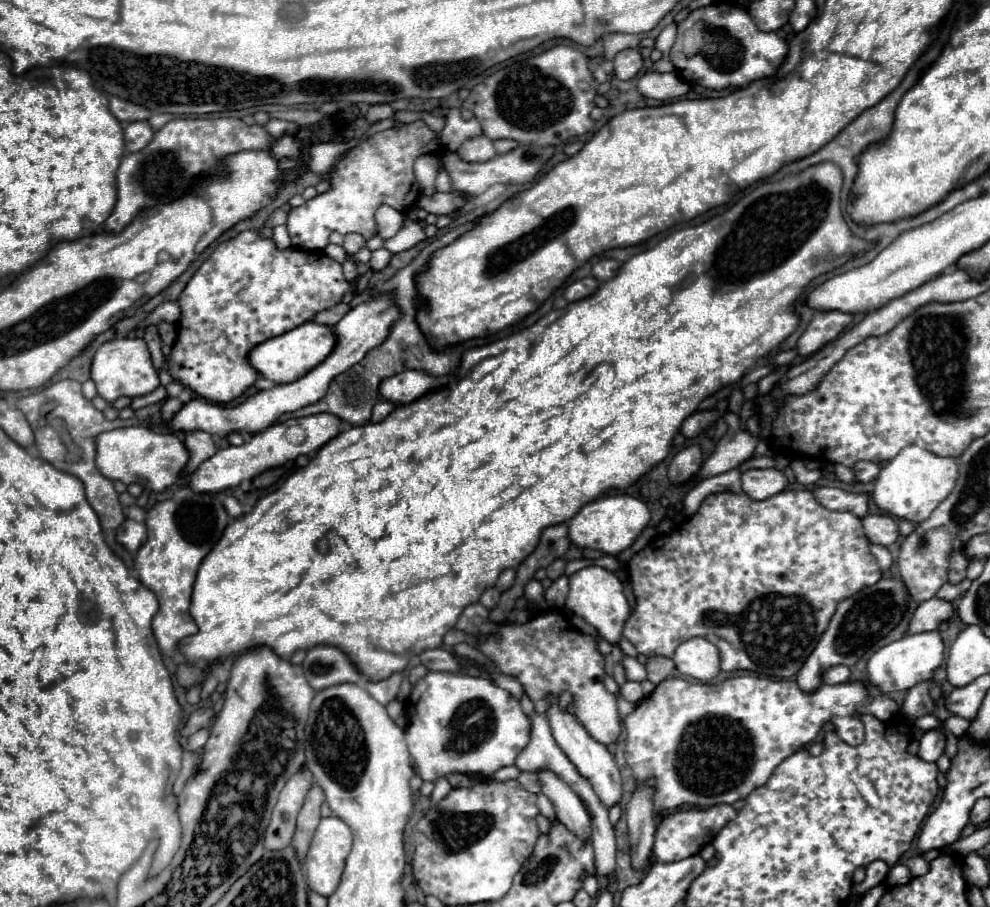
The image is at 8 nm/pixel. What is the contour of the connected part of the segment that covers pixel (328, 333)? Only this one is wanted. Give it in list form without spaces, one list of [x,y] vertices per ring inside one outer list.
[[[304,322],[298,328],[252,348],[250,364],[260,372],[262,378],[268,378],[276,384],[288,384],[308,374],[320,362],[324,362],[330,356],[330,352],[334,350],[334,346],[336,346],[336,336],[330,326],[324,326],[318,322]]]

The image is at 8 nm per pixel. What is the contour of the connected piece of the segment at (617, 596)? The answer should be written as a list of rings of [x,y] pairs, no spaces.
[[[586,566],[570,576],[570,594],[566,598],[566,608],[572,610],[572,614],[582,616],[588,624],[592,624],[600,632],[600,636],[610,644],[616,644],[622,638],[624,624],[630,616],[630,606],[624,596],[622,582],[614,572],[600,566]]]

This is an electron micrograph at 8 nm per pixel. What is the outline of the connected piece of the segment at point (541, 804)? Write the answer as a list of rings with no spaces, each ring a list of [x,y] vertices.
[[[538,794],[538,808],[540,808],[540,812],[542,812],[548,820],[554,820],[554,818],[556,818],[554,804],[552,804],[544,794]]]

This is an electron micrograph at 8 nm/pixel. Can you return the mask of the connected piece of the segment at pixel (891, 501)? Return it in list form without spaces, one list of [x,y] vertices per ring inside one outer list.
[[[906,446],[896,458],[892,458],[874,482],[874,504],[898,518],[910,522],[924,522],[932,510],[952,492],[958,476],[958,464],[954,458],[940,458],[920,446]]]

